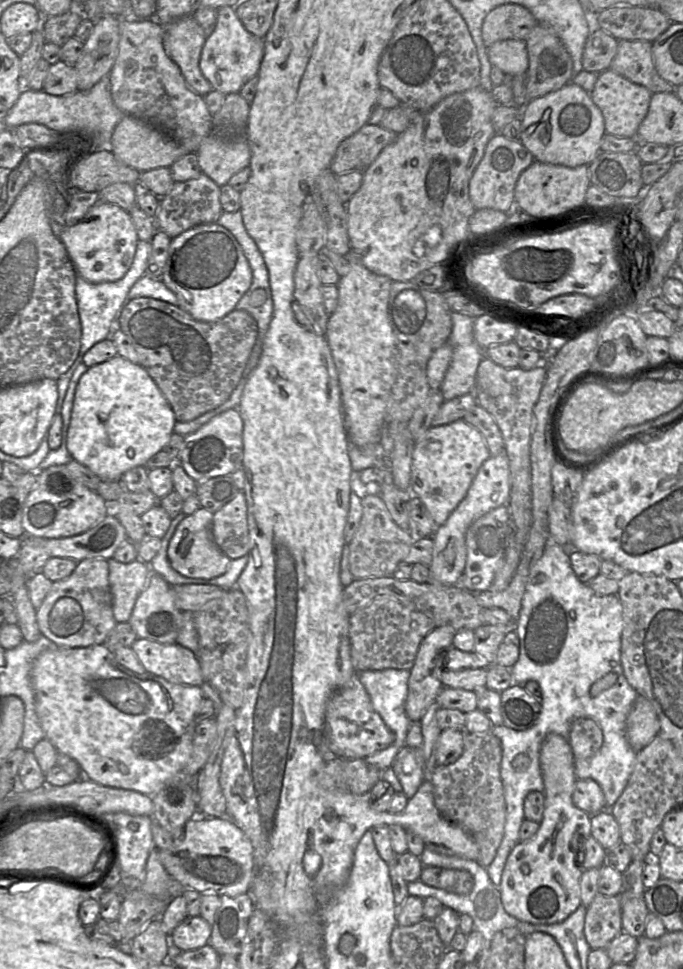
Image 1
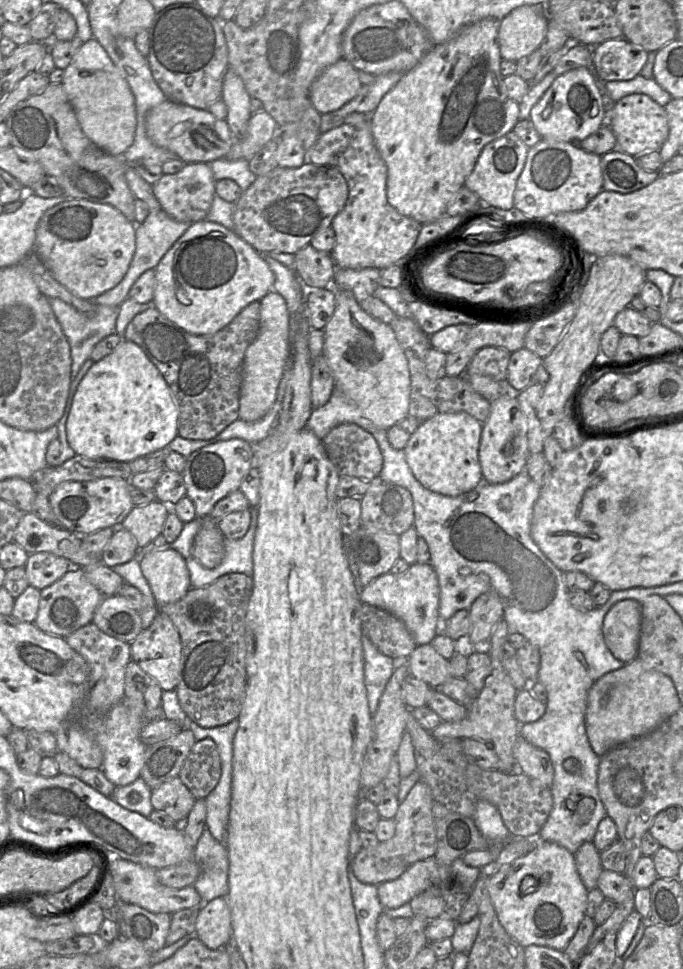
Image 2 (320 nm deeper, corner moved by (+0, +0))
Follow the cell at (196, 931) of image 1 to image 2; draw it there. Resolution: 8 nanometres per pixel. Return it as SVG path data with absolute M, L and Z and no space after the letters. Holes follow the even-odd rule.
M226 898L202 903L194 934L210 949L224 948L232 941L231 911Z

